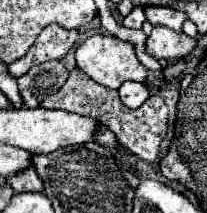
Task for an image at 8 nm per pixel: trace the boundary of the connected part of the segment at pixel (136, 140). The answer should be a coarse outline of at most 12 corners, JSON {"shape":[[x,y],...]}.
{"shape":[[77,67],[41,107],[95,117],[147,163],[167,135],[167,105],[127,109]]}

